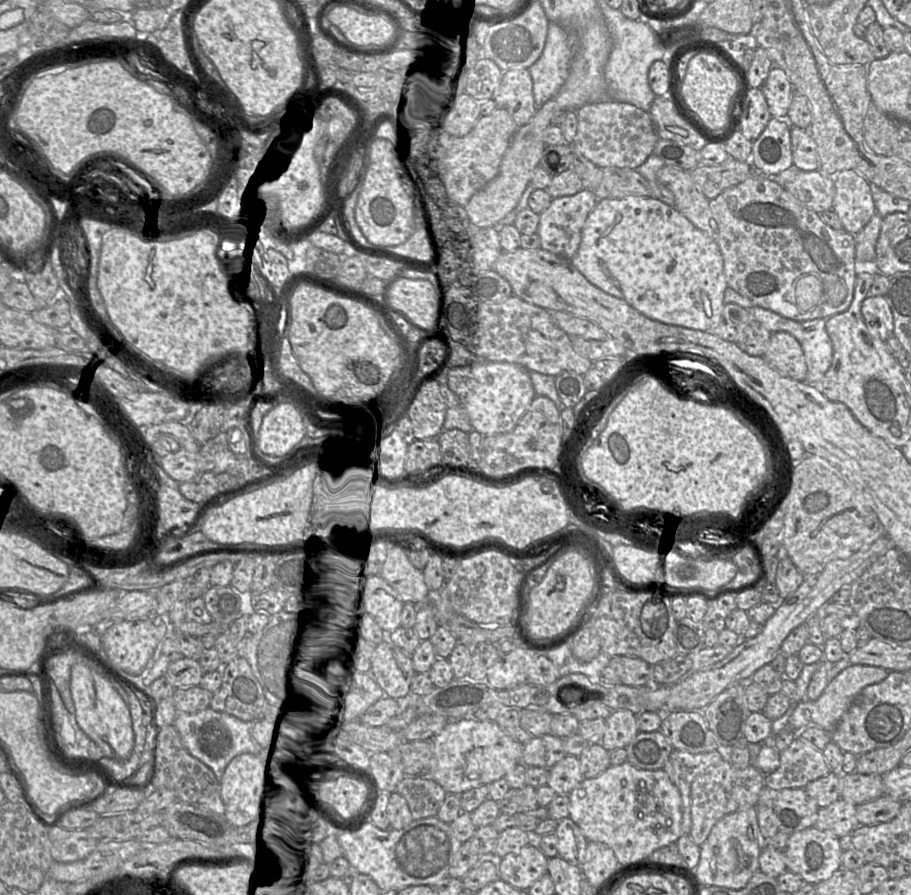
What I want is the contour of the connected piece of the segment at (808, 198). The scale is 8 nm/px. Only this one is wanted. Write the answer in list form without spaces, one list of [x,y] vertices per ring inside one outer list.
[[[791,166],[774,177],[769,177],[795,196],[805,207],[822,213],[832,208],[835,187],[831,176],[820,171],[803,171]]]

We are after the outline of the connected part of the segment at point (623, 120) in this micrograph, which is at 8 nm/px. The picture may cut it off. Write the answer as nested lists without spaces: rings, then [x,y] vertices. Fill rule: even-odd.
[[[609,99],[588,103],[577,110],[578,126],[573,140],[574,151],[580,152],[584,157],[600,168],[618,167],[636,169],[654,153],[655,145],[659,139],[651,116],[630,103]]]

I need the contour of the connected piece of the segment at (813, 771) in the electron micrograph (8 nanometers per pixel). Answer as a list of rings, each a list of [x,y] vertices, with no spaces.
[[[796,736],[790,746],[780,752],[780,765],[772,773],[765,775],[764,786],[774,792],[783,789],[805,789],[810,782],[828,775],[831,772],[823,753],[813,747],[809,742]]]

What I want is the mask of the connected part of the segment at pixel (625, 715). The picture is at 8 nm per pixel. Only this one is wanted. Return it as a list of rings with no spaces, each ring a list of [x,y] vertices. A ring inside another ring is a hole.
[[[626,709],[614,710],[605,719],[605,733],[601,744],[609,752],[626,748],[639,732],[636,714]]]

